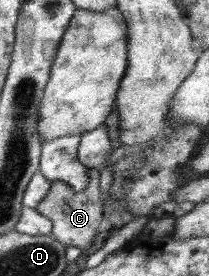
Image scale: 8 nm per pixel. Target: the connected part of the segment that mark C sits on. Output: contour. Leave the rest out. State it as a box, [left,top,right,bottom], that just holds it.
[38,167,107,251]

